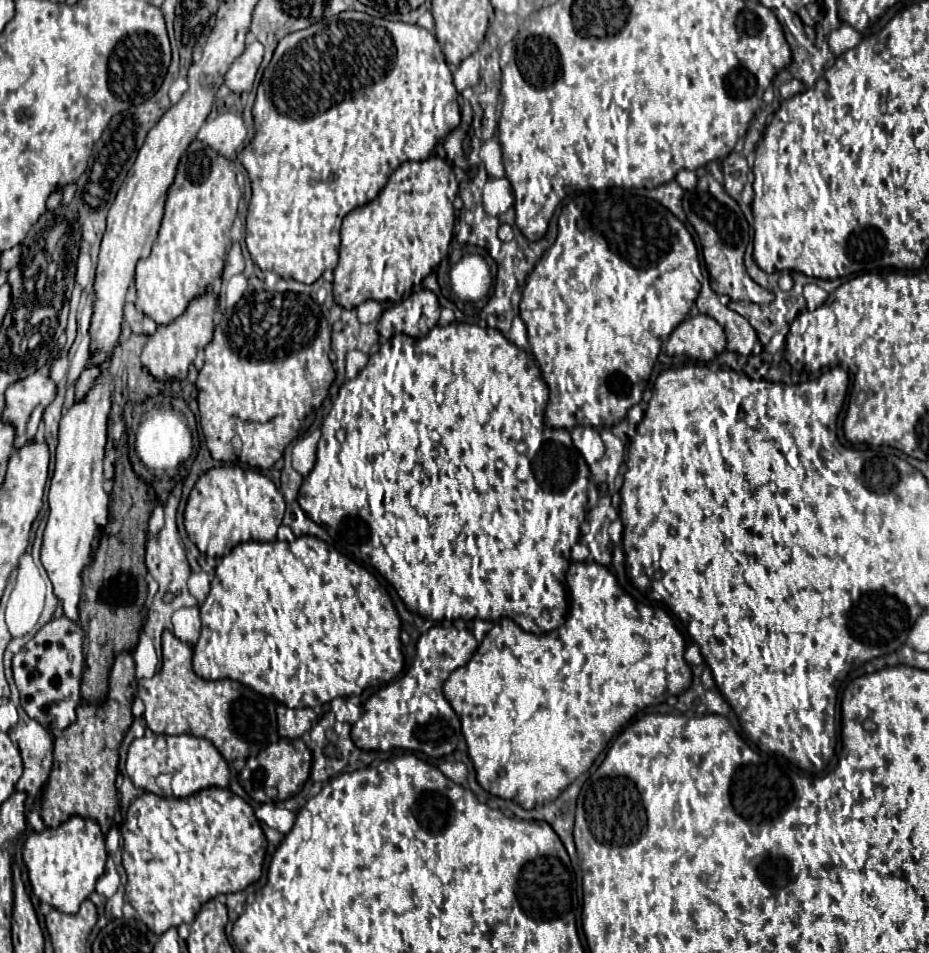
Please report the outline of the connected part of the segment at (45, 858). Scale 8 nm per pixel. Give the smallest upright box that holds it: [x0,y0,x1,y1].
[23,816,105,914]

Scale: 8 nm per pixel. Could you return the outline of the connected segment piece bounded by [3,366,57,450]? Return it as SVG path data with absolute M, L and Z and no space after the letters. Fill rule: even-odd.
M49 366L35 372L35 376L15 382L7 388L7 408L3 412L3 420L15 424L17 428L15 450L21 450L25 444L35 440L41 414L55 398L55 390L55 382L49 378Z

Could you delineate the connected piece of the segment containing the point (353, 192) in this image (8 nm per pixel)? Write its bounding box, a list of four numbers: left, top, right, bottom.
[237,12,461,284]

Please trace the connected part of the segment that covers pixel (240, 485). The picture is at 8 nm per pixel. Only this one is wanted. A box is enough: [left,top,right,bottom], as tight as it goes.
[185,466,283,558]

